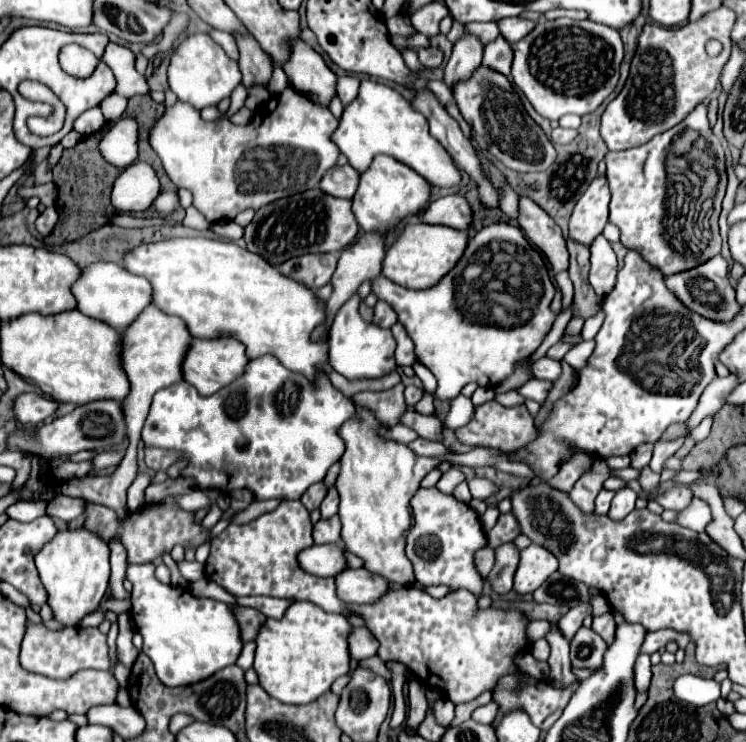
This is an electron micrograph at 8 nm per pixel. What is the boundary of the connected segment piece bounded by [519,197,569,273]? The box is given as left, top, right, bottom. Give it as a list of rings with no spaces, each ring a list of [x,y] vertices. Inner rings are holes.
[[[527,197],[519,199],[519,209],[519,227],[525,231],[525,235],[547,255],[555,273],[567,271],[569,253],[559,225],[535,201]]]

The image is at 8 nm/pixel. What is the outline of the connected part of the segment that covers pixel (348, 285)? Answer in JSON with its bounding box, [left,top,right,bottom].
[311,233,385,341]

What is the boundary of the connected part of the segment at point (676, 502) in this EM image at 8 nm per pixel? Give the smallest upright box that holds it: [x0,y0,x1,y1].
[655,487,693,509]

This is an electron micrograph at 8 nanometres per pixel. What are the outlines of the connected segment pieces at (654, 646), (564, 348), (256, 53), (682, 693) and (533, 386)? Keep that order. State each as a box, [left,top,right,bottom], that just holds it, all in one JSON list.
[[641,629,689,653],[546,341,573,361],[233,33,273,87],[675,675,721,707],[517,379,551,403]]

